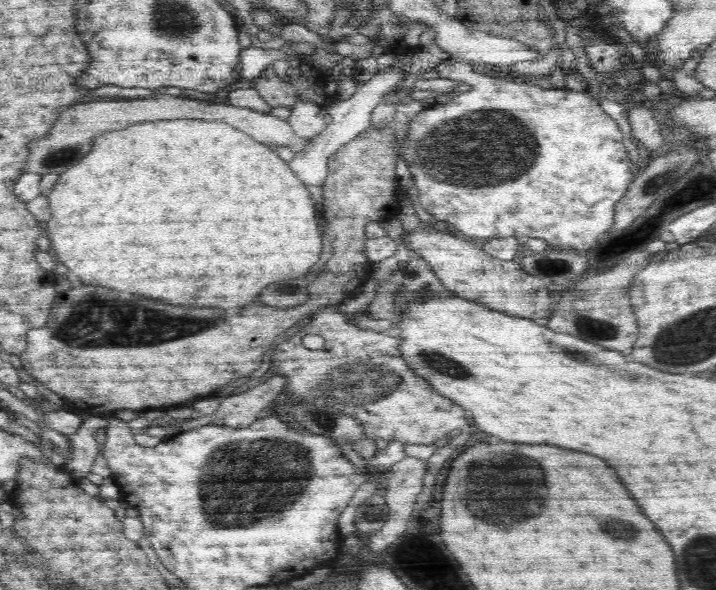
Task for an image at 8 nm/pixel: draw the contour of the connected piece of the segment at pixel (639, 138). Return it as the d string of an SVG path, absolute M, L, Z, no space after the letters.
M640 101L633 110L627 112L627 115L635 144L638 147L645 146L651 151L658 149L664 138L650 106Z

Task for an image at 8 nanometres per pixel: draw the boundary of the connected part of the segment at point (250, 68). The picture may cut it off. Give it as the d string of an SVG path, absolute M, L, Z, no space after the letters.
M283 45L278 49L261 49L257 47L248 47L243 49L237 62L237 74L239 80L257 80L264 75L264 70L273 68L278 60L286 60L290 63L298 61L300 54L296 47L292 45Z

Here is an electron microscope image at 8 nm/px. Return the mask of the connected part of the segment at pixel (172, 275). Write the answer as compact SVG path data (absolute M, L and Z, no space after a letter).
M144 122L123 130L106 132L93 141L92 151L86 157L59 176L58 183L46 197L51 217L43 225L45 235L50 238L54 252L58 252L58 260L70 268L86 286L104 286L118 292L142 294L172 306L216 306L224 310L234 306L248 306L256 300L258 294L262 294L268 284L308 274L322 254L322 237L316 226L316 212L308 187L294 175L289 163L278 157L274 148L268 148L252 140L245 132L222 122Z

